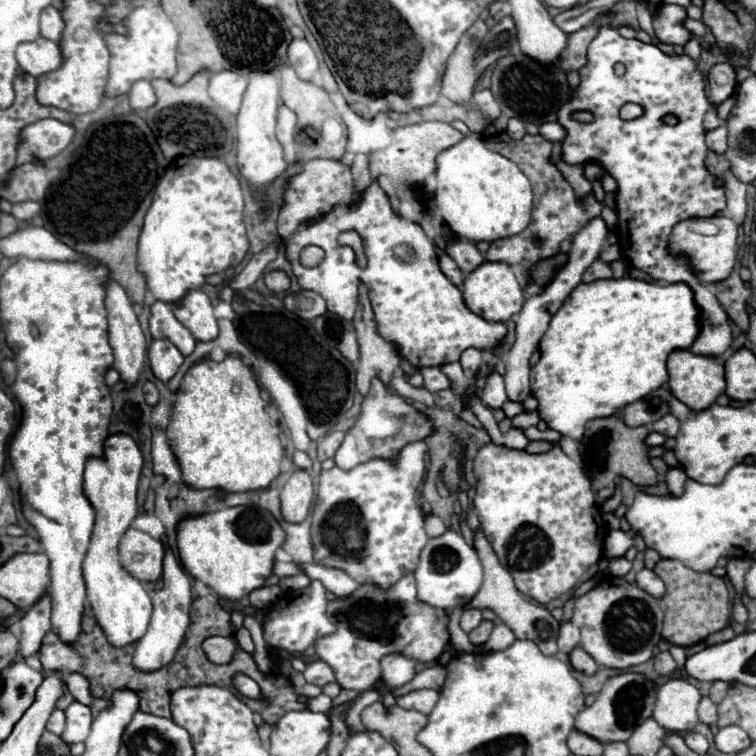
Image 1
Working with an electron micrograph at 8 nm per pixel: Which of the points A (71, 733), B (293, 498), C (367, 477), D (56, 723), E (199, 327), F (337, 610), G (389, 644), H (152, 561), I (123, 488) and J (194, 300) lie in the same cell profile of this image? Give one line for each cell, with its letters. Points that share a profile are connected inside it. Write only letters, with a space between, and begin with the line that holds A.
A
B
C
D
E J
F G
H
I

